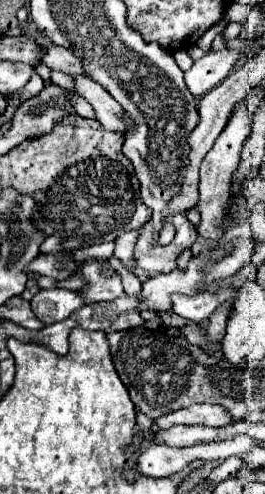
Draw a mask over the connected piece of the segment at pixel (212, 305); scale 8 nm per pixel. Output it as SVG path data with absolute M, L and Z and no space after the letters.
M218 289L216 293L200 293L196 297L186 297L186 295L174 295L172 303L174 303L174 313L190 319L190 321L206 321L212 311L224 303L224 301L236 301L238 299L238 289Z

